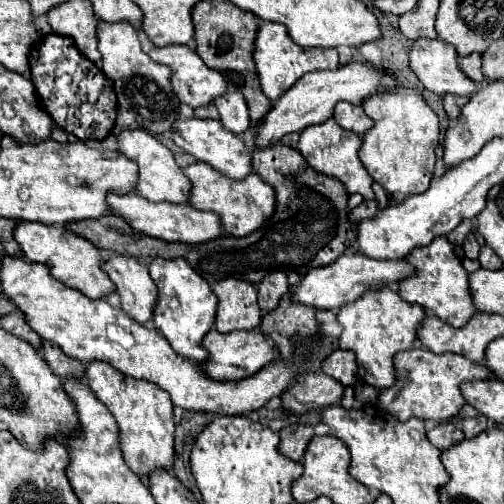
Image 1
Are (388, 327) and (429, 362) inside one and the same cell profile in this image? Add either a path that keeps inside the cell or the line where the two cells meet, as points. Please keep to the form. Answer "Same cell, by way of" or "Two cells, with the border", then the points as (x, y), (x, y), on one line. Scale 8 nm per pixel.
Two cells, with the border (381, 391), (391, 388), (397, 382), (397, 372), (394, 364), (394, 358), (396, 357), (396, 354), (399, 354), (403, 351), (411, 350), (413, 348)

